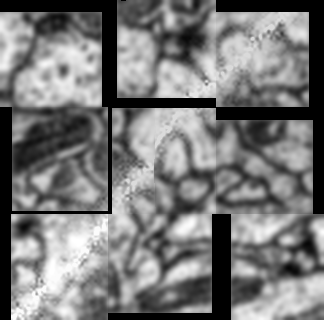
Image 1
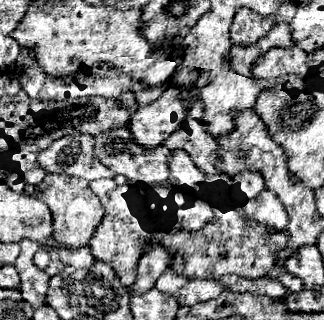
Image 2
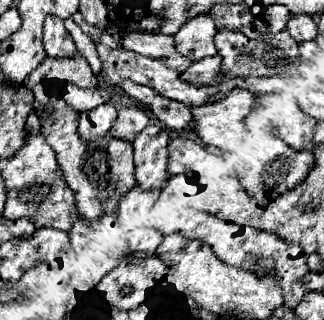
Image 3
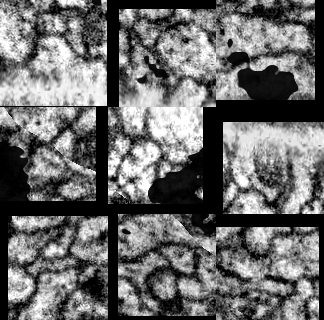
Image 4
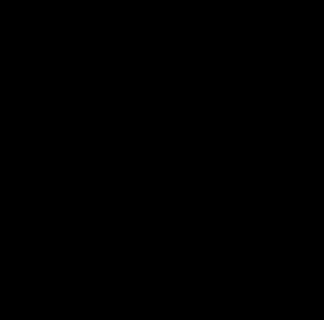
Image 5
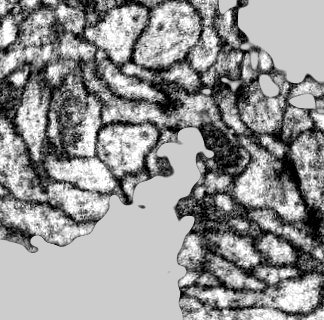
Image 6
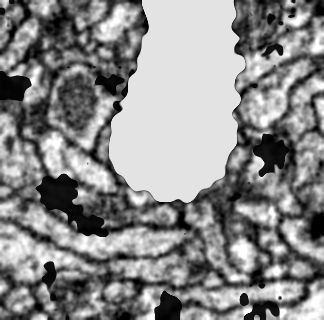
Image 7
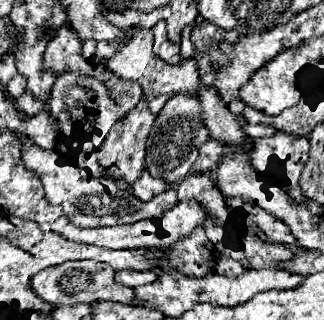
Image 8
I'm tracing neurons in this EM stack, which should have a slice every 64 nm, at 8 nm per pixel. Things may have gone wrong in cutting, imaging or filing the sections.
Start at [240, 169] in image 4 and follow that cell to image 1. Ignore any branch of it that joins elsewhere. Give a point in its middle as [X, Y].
[64, 178]

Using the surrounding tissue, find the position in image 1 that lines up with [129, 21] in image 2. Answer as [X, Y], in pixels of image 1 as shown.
[139, 35]

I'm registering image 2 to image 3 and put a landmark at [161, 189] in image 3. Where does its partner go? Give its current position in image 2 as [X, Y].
[166, 143]

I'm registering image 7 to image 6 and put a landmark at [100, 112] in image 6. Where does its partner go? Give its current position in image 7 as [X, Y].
[104, 108]

